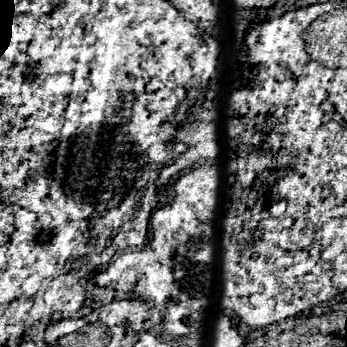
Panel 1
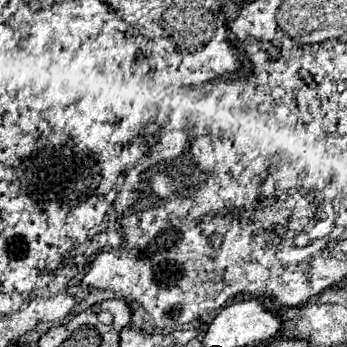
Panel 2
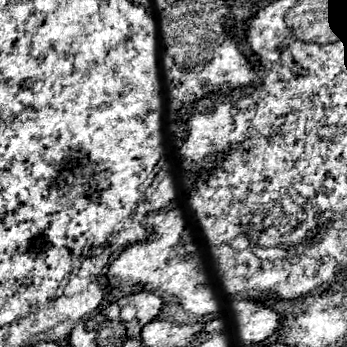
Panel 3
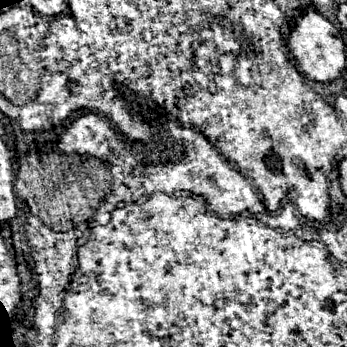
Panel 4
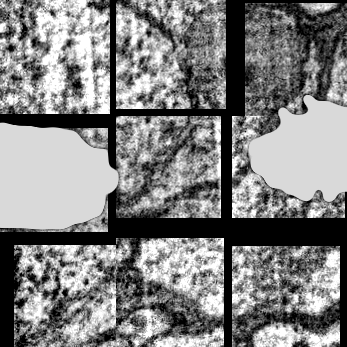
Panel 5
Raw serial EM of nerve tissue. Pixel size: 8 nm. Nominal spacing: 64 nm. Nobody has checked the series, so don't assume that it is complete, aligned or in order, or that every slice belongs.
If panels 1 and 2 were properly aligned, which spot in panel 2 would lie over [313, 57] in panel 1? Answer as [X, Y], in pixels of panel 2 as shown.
[284, 34]

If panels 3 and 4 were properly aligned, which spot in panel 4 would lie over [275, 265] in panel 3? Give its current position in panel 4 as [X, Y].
[260, 42]

